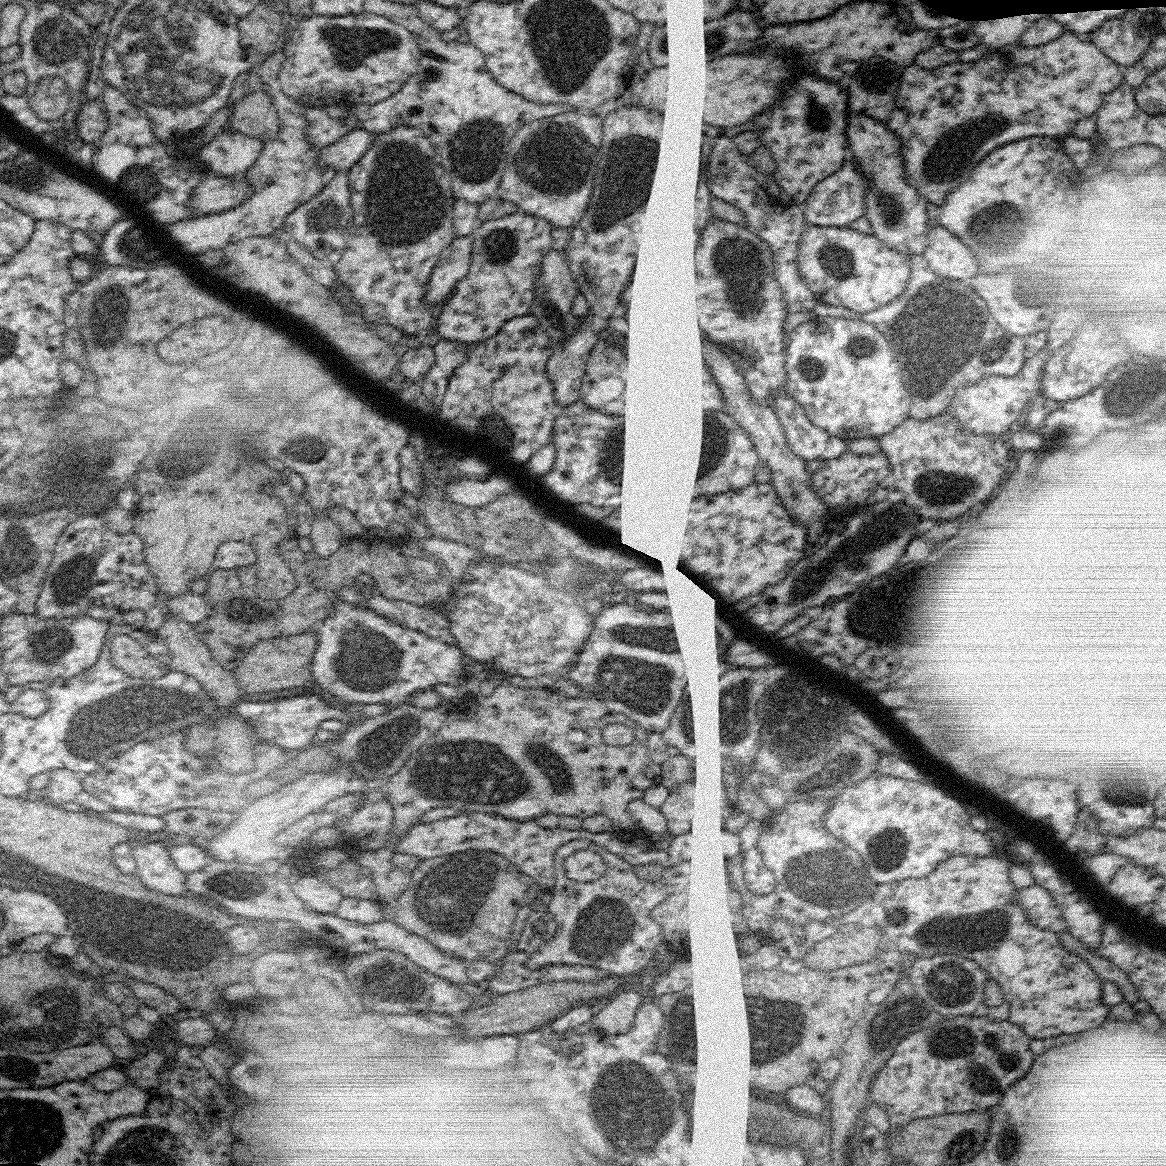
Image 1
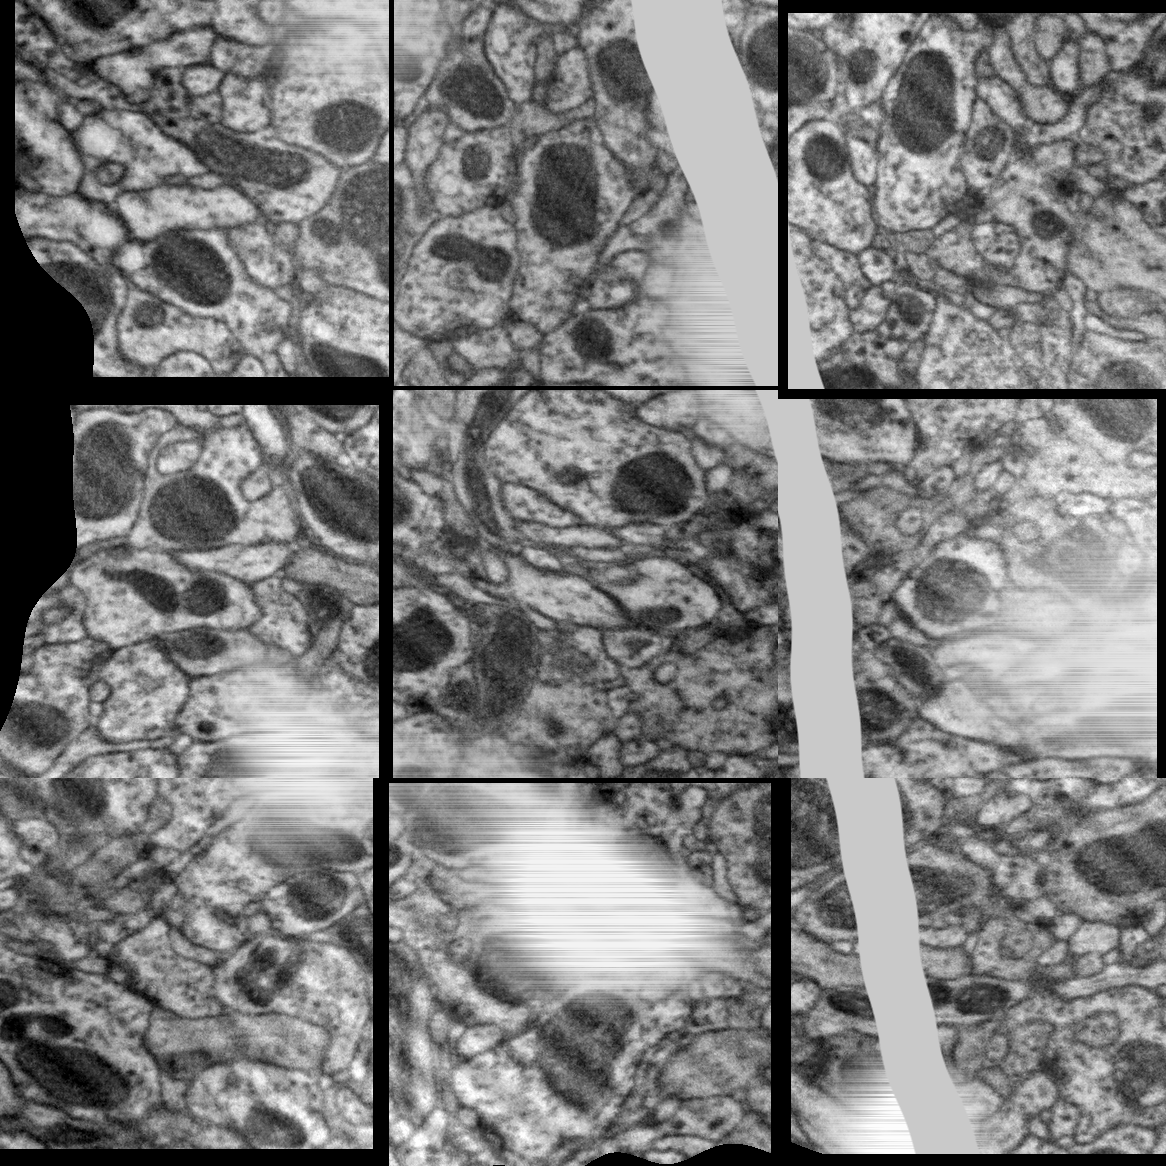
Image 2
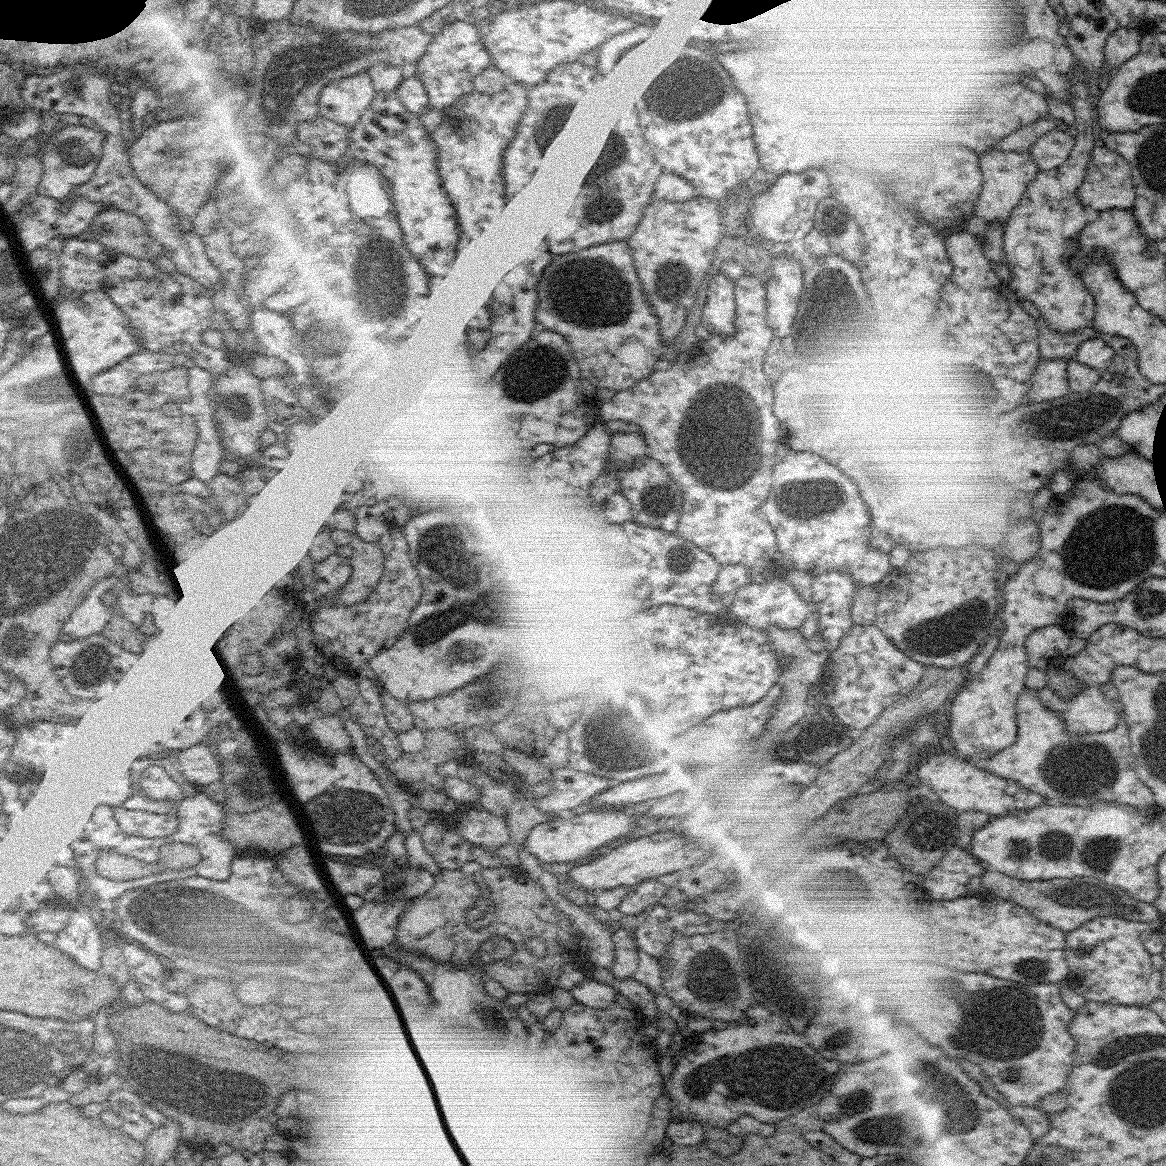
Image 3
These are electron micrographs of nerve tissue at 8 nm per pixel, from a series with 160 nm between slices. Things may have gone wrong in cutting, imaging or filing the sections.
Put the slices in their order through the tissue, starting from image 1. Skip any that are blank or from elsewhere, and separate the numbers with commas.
1, 2, 3

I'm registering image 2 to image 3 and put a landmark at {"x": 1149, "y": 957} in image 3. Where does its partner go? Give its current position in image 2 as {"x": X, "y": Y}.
{"x": 93, "y": 701}

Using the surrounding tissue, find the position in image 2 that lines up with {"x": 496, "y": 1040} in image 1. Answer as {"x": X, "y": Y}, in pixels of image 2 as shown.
{"x": 730, "y": 975}

